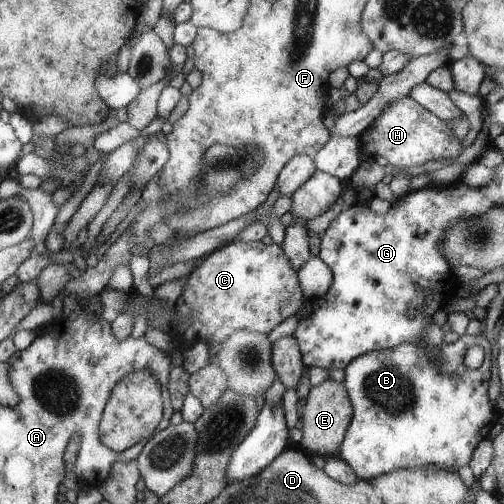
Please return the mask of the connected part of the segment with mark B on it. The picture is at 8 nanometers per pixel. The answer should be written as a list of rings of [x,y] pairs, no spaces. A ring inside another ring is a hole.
[[[463,335],[453,344],[437,346],[439,355],[435,361],[424,347],[413,343],[402,343],[395,348],[371,351],[357,357],[345,368],[343,383],[352,400],[353,419],[336,456],[345,461],[362,481],[372,481],[396,470],[427,465],[453,473],[469,466],[476,446],[488,438],[498,416],[488,396],[493,357],[491,344],[488,335]],[[474,344],[484,348],[486,357],[480,368],[471,370],[464,366],[463,359],[464,352]]]

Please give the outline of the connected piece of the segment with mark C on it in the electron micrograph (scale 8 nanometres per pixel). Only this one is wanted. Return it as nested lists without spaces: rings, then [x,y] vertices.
[[[238,240],[207,255],[202,264],[188,276],[184,291],[176,302],[179,324],[176,329],[168,332],[173,348],[184,352],[197,343],[217,345],[226,341],[238,329],[268,335],[290,316],[295,316],[306,300],[297,272],[282,246],[278,244],[266,246],[261,241],[246,243]]]

